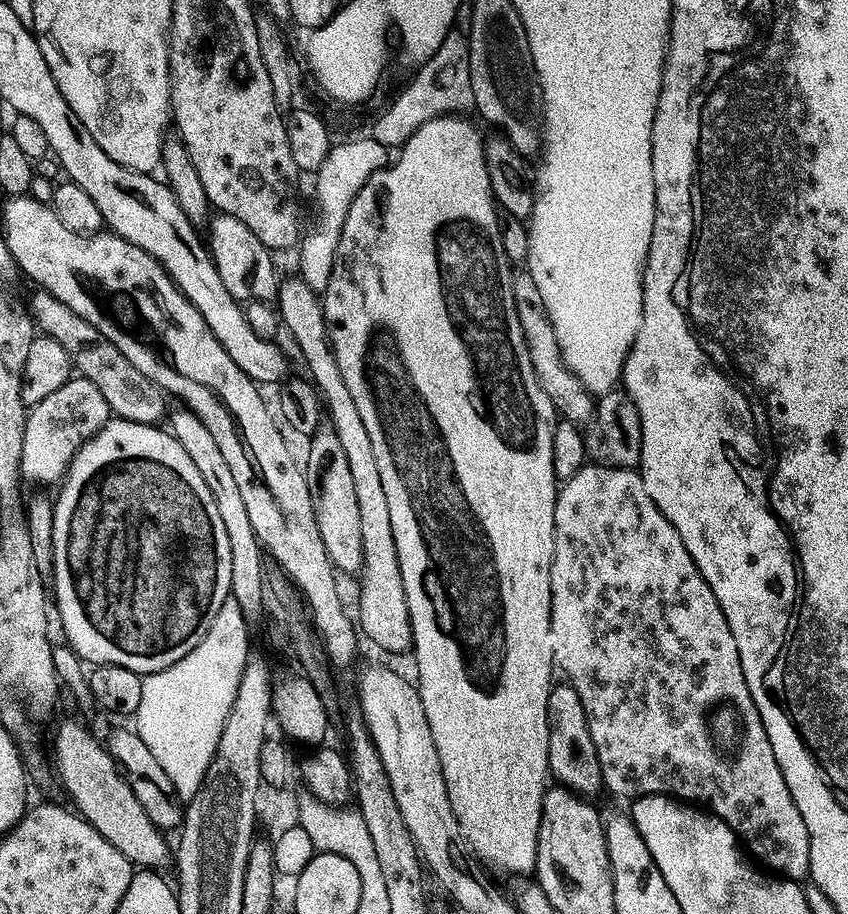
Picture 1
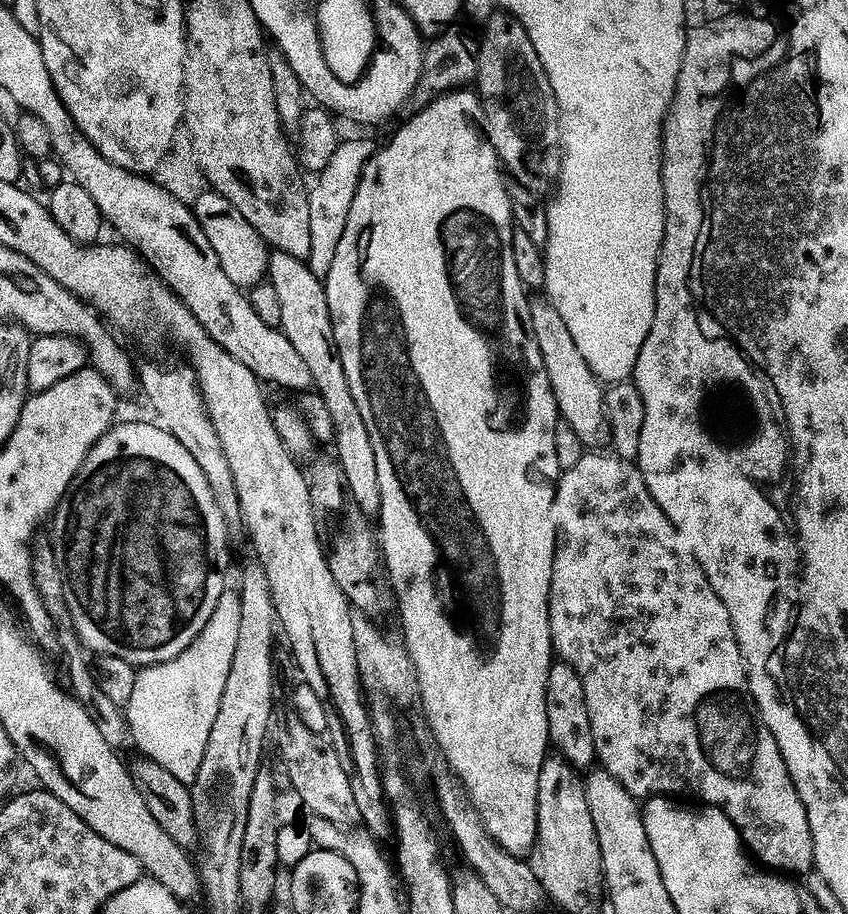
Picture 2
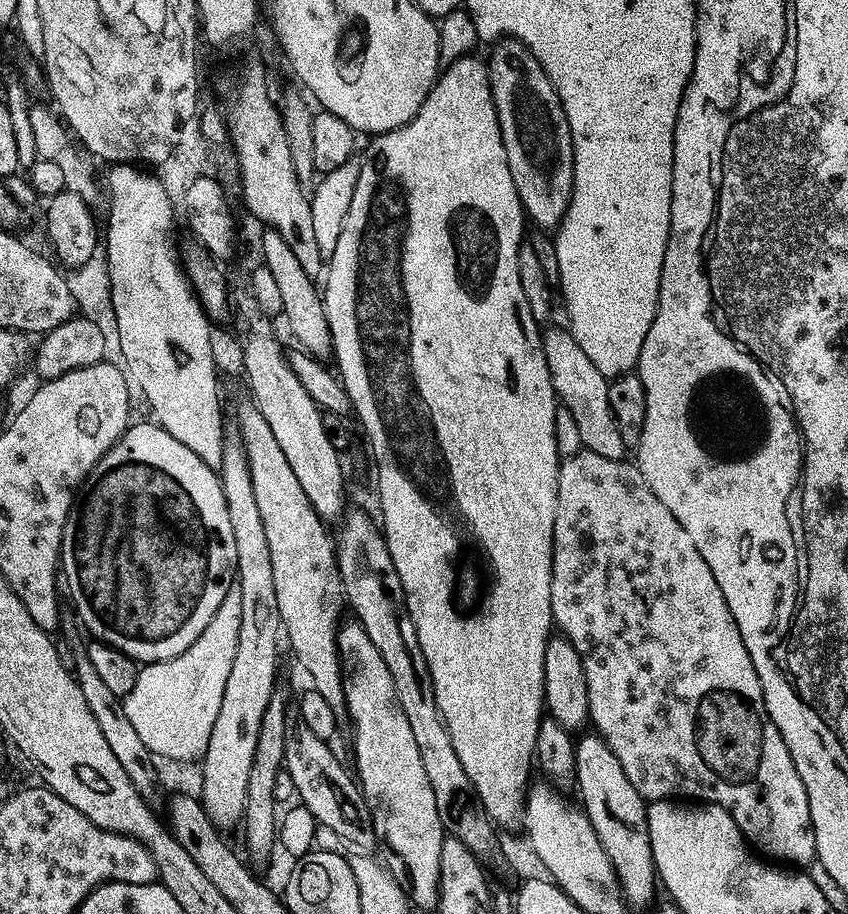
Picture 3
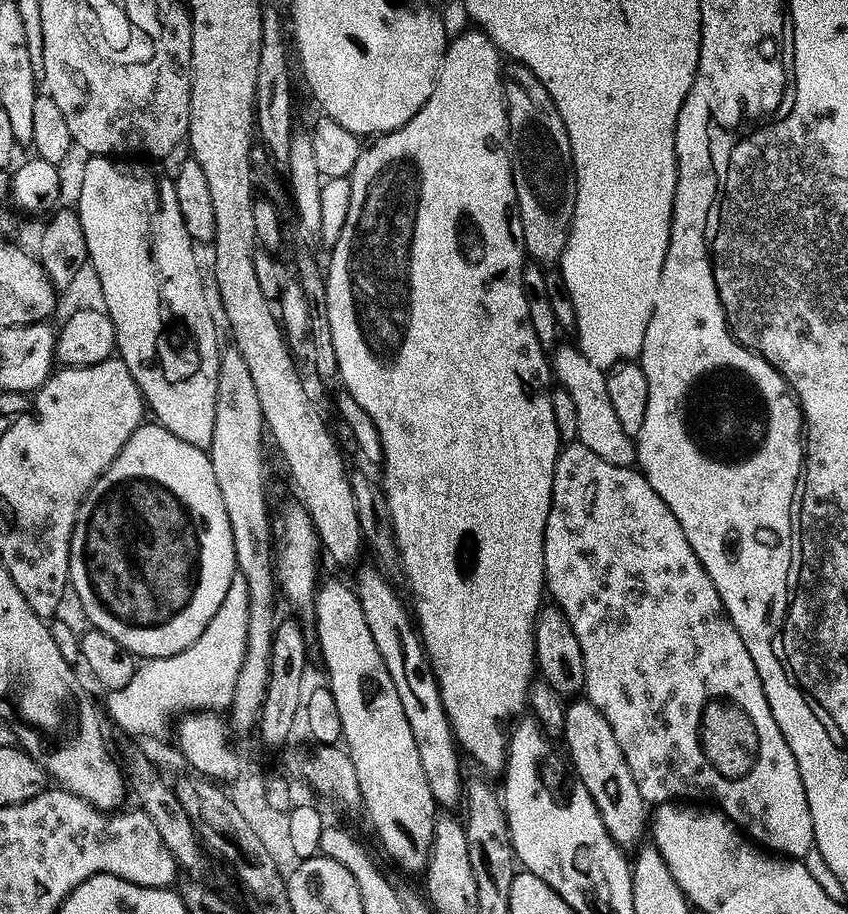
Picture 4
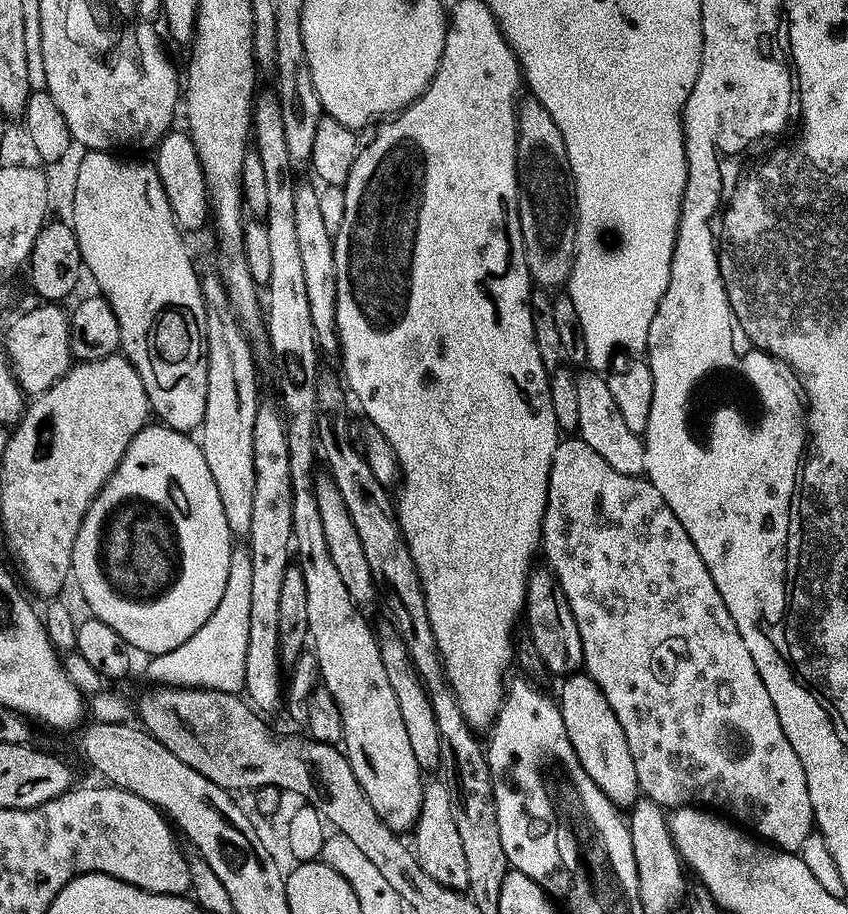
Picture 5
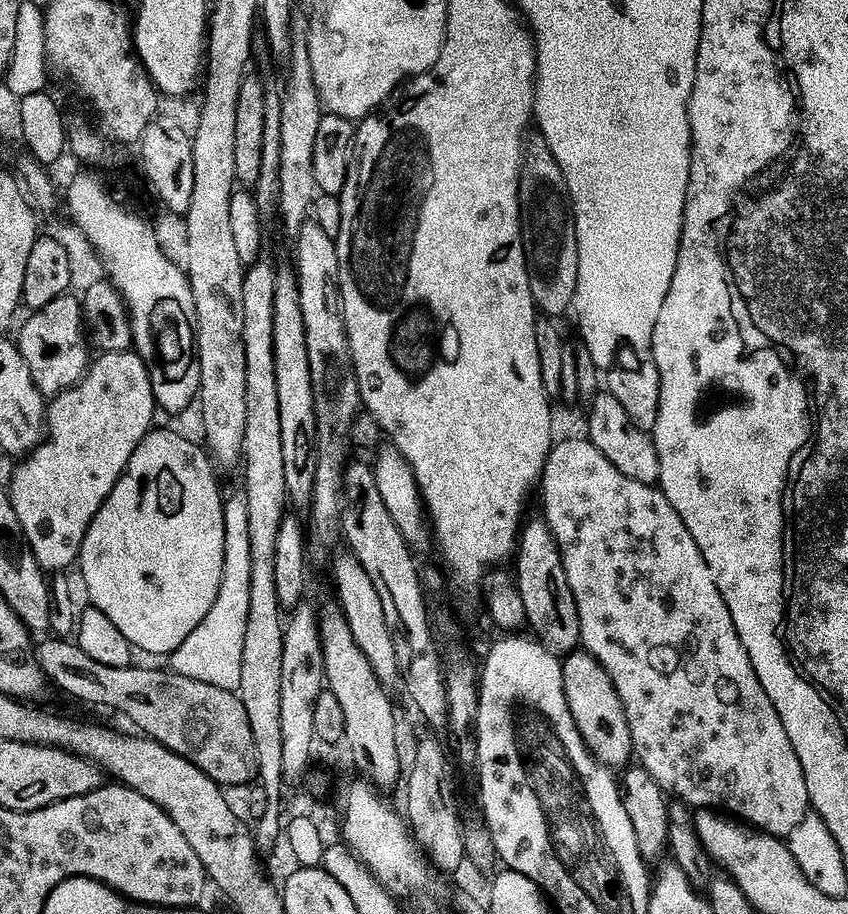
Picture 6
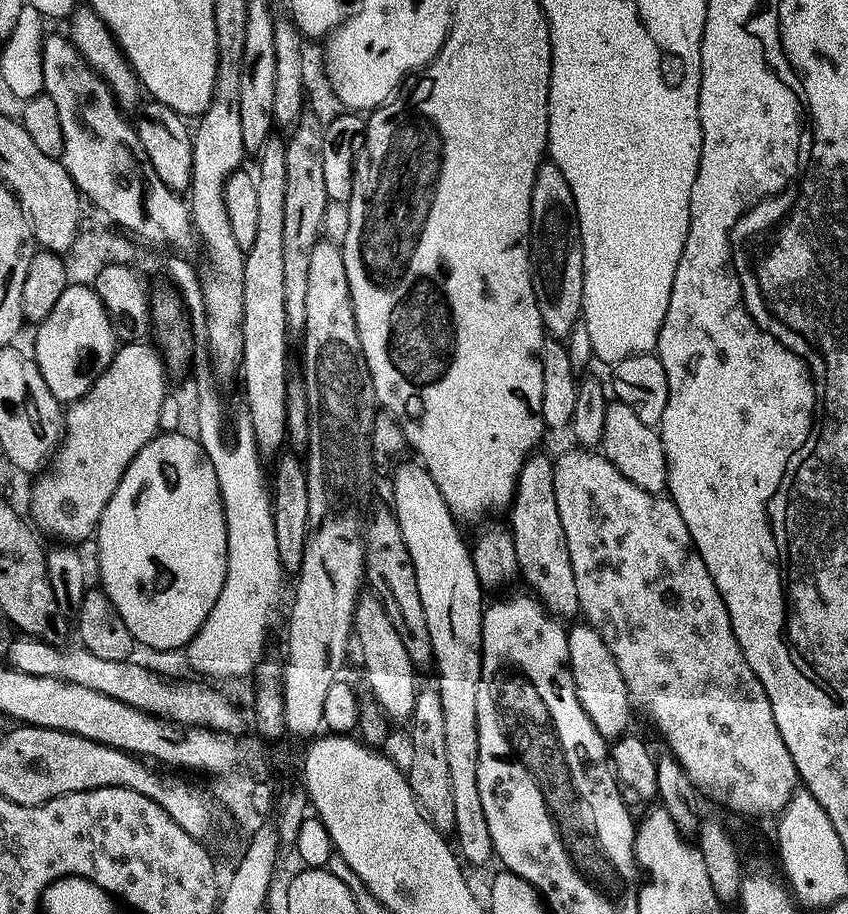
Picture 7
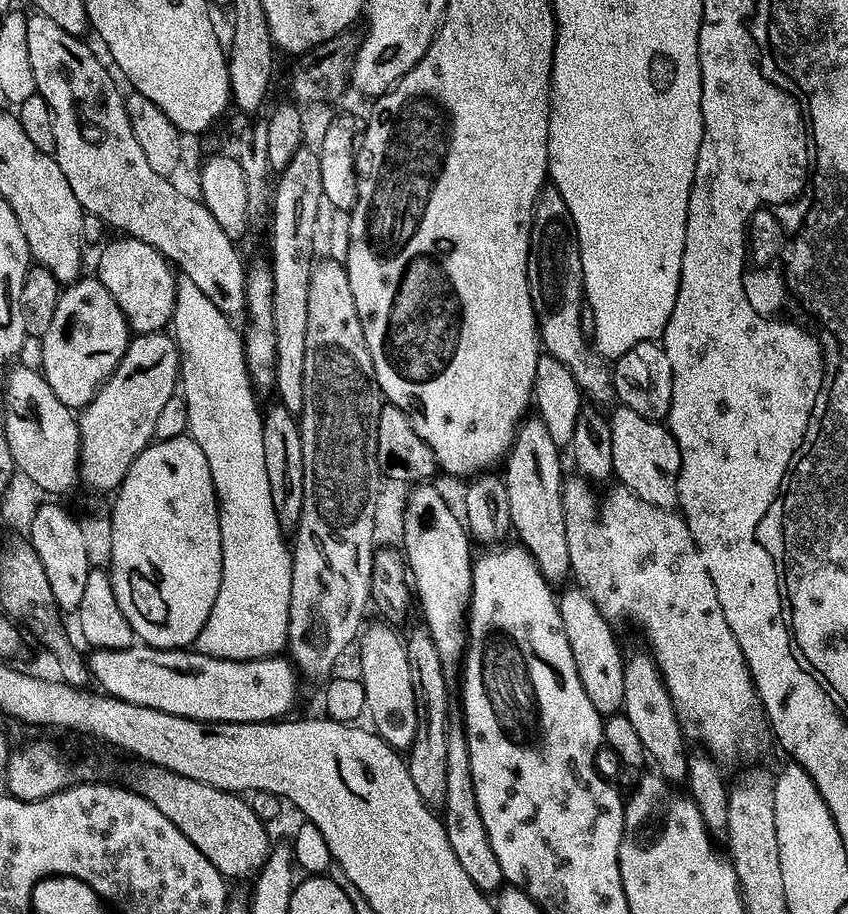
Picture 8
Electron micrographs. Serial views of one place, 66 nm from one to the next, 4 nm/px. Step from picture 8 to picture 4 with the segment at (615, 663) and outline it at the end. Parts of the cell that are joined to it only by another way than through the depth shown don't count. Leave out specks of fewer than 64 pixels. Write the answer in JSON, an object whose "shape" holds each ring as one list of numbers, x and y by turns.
{"shape":[[587,698,573,699,564,709,562,740,568,743,567,759,574,769,575,779,581,780,590,798,594,798,594,806,598,806,598,814,602,814,610,838,625,850,635,849,645,839,650,808,642,794,638,794,634,774,630,774,630,766,626,766,622,746,618,746,610,722,602,718,600,711]]}

